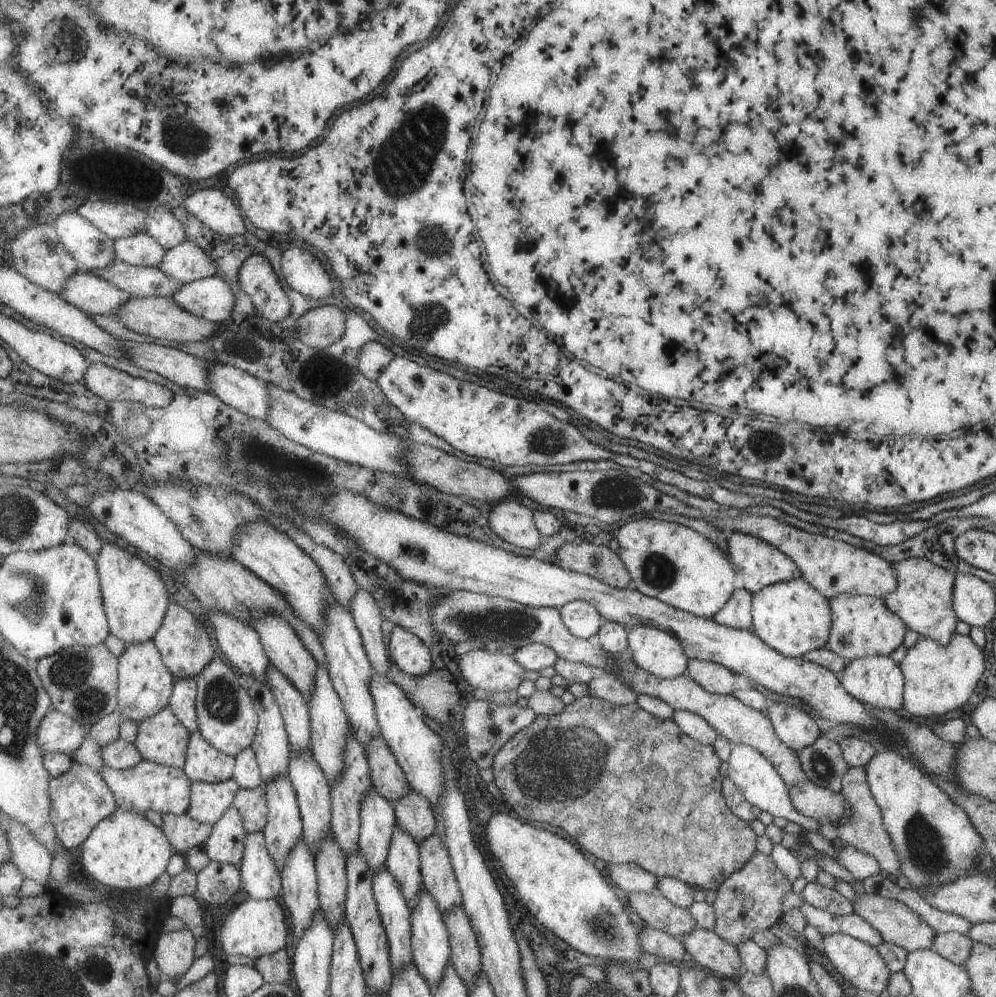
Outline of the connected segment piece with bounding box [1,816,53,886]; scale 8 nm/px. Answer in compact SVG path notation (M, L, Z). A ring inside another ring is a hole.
M4 816L1 828L8 832L14 864L27 879L46 886L53 866L51 852L35 836L32 836L25 826L14 819Z

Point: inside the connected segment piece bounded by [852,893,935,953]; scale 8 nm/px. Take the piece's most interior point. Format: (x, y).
(897, 924)

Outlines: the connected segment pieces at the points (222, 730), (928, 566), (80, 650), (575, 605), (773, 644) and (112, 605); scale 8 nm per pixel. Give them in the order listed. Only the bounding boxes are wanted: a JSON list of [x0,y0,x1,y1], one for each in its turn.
[[196,659,260,757],[881,558,958,645],[34,644,120,729],[560,600,604,639],[751,578,831,657],[96,536,172,646]]

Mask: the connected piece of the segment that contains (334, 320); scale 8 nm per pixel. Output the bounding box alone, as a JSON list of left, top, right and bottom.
[299,306,347,349]

